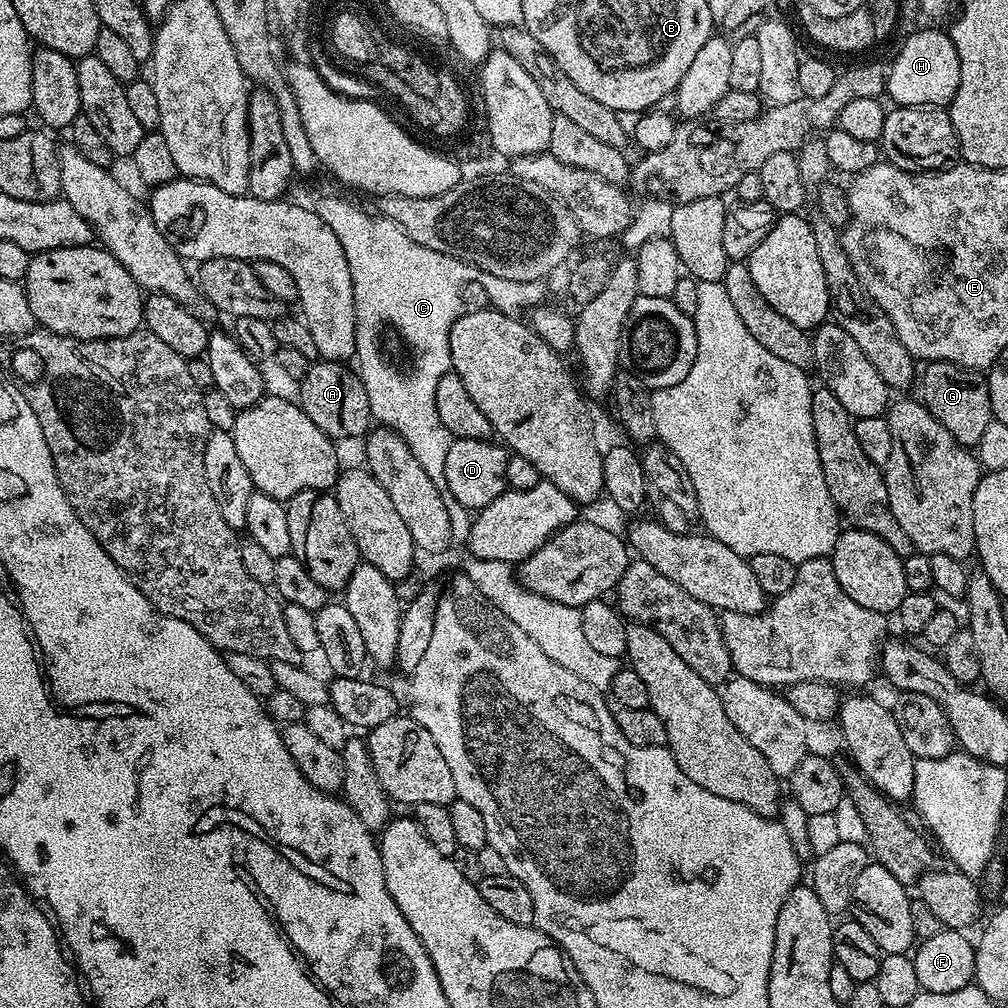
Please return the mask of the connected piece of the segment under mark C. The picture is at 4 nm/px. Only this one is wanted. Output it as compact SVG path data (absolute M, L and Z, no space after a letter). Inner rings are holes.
M324 196L317 204L314 211L334 235L338 242L342 242L342 250L346 250L346 262L350 262L350 278L354 282L354 302L356 303L356 355L355 363L360 363L358 375L362 386L366 386L366 398L370 398L370 410L372 419L377 425L394 430L406 442L410 448L410 454L418 458L422 470L434 482L438 494L442 494L442 503L446 505L446 514L450 518L450 530L452 542L456 546L467 545L468 535L472 529L472 516L469 509L464 508L450 494L450 486L446 486L446 454L453 442L453 435L446 426L442 426L442 418L438 418L438 410L434 406L434 394L438 388L438 382L444 377L445 372L452 371L452 359L450 358L450 330L454 322L464 312L462 302L462 290L464 283L470 278L469 265L464 264L458 258L438 254L438 250L430 250L426 246L418 246L394 222L385 220L379 214L367 216L360 208L339 200L336 196ZM389 324L396 328L396 332L408 343L412 351L413 368L409 372L399 372L390 361L384 357L380 349L380 331Z

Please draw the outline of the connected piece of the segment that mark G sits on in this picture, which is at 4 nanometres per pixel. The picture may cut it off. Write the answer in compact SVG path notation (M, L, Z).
M934 360L923 365L918 376L919 399L946 426L960 444L975 446L982 438L986 426L994 419L990 398L988 397L988 381L979 371L963 368L945 360Z

